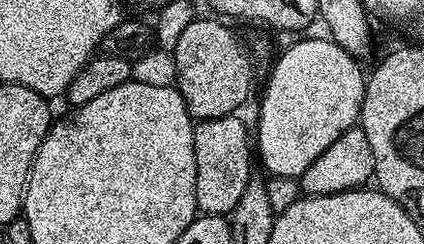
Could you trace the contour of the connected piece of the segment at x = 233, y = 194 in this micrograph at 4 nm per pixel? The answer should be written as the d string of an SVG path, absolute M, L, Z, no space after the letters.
M232 115L201 121L195 125L193 135L193 151L197 163L197 209L203 215L229 215L233 207L241 200L245 191L245 183L253 180L251 161L253 165L253 137L247 134L247 125L242 116Z

